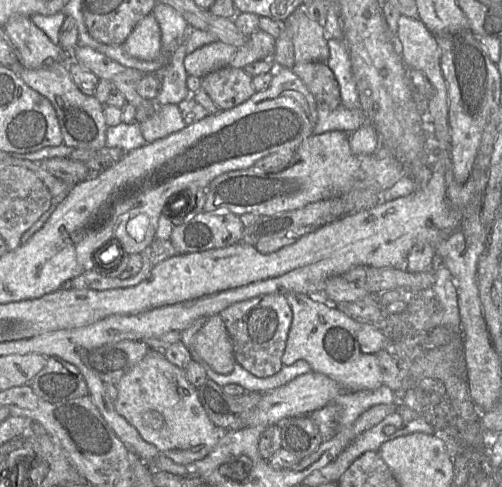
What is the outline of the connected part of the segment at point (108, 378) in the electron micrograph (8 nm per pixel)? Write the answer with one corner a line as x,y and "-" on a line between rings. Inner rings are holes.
144,341
107,343
89,353
89,364
105,384
116,385
150,351

